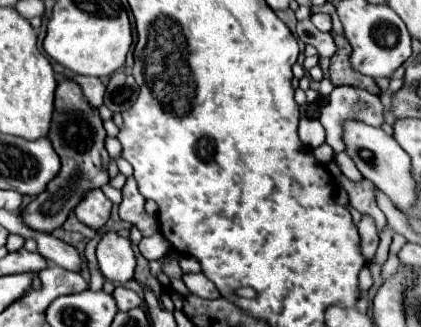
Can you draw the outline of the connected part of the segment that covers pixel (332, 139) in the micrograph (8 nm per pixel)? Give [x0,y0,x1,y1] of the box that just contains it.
[321,85,383,153]

